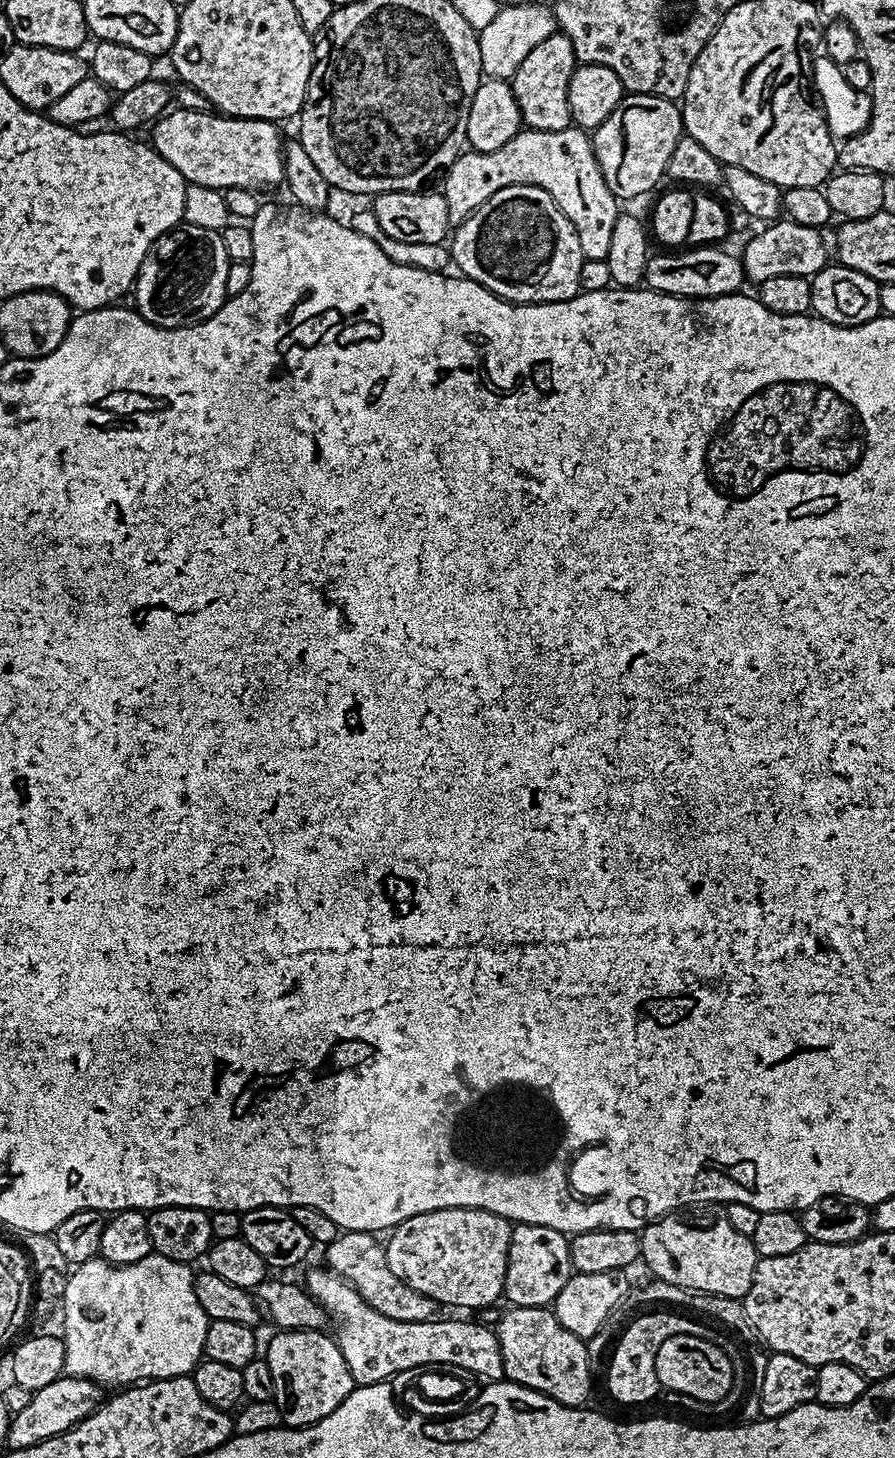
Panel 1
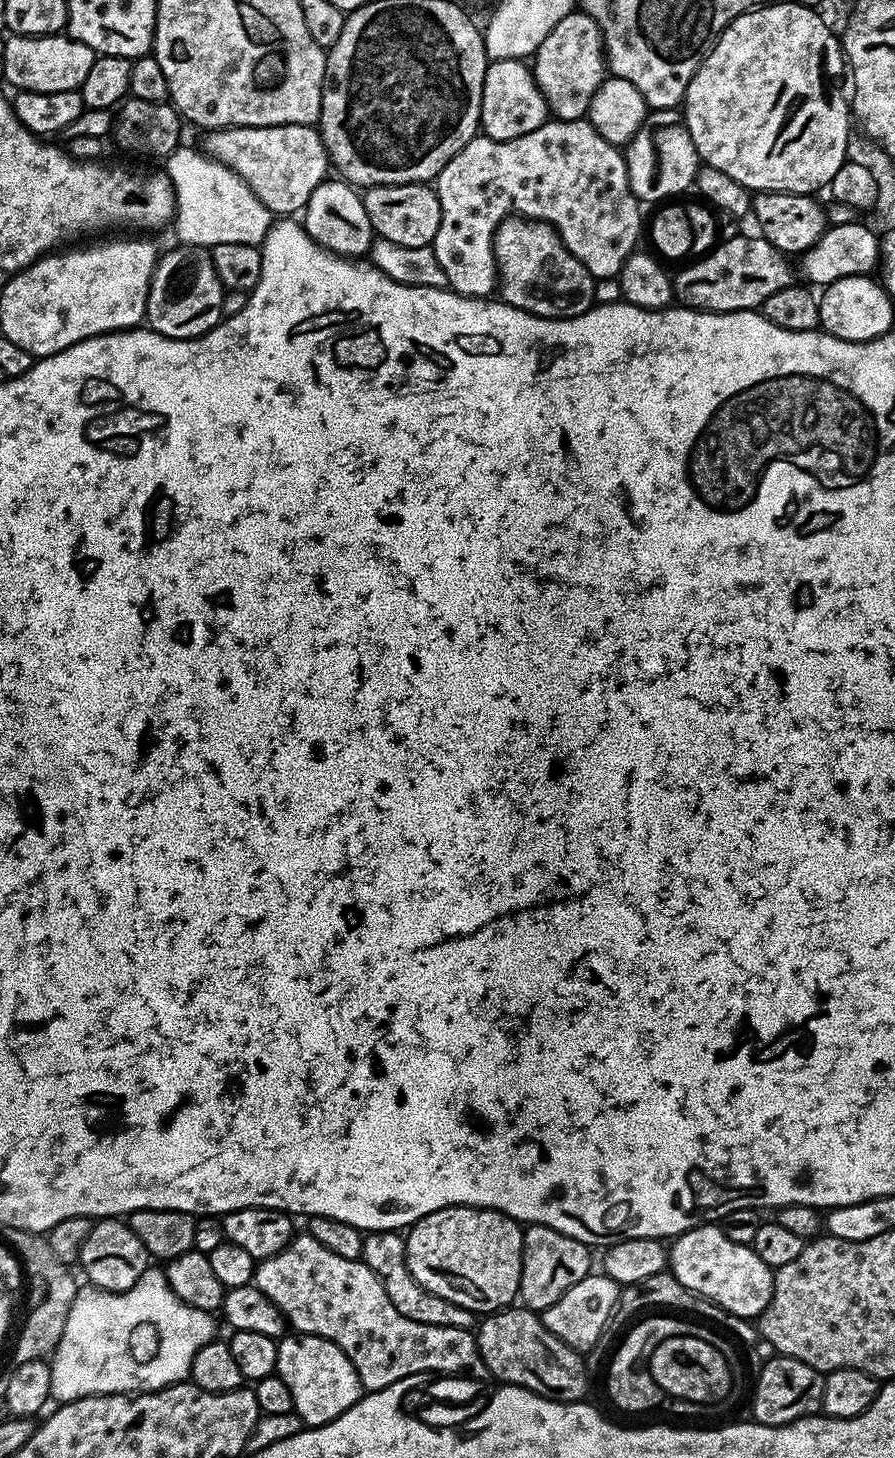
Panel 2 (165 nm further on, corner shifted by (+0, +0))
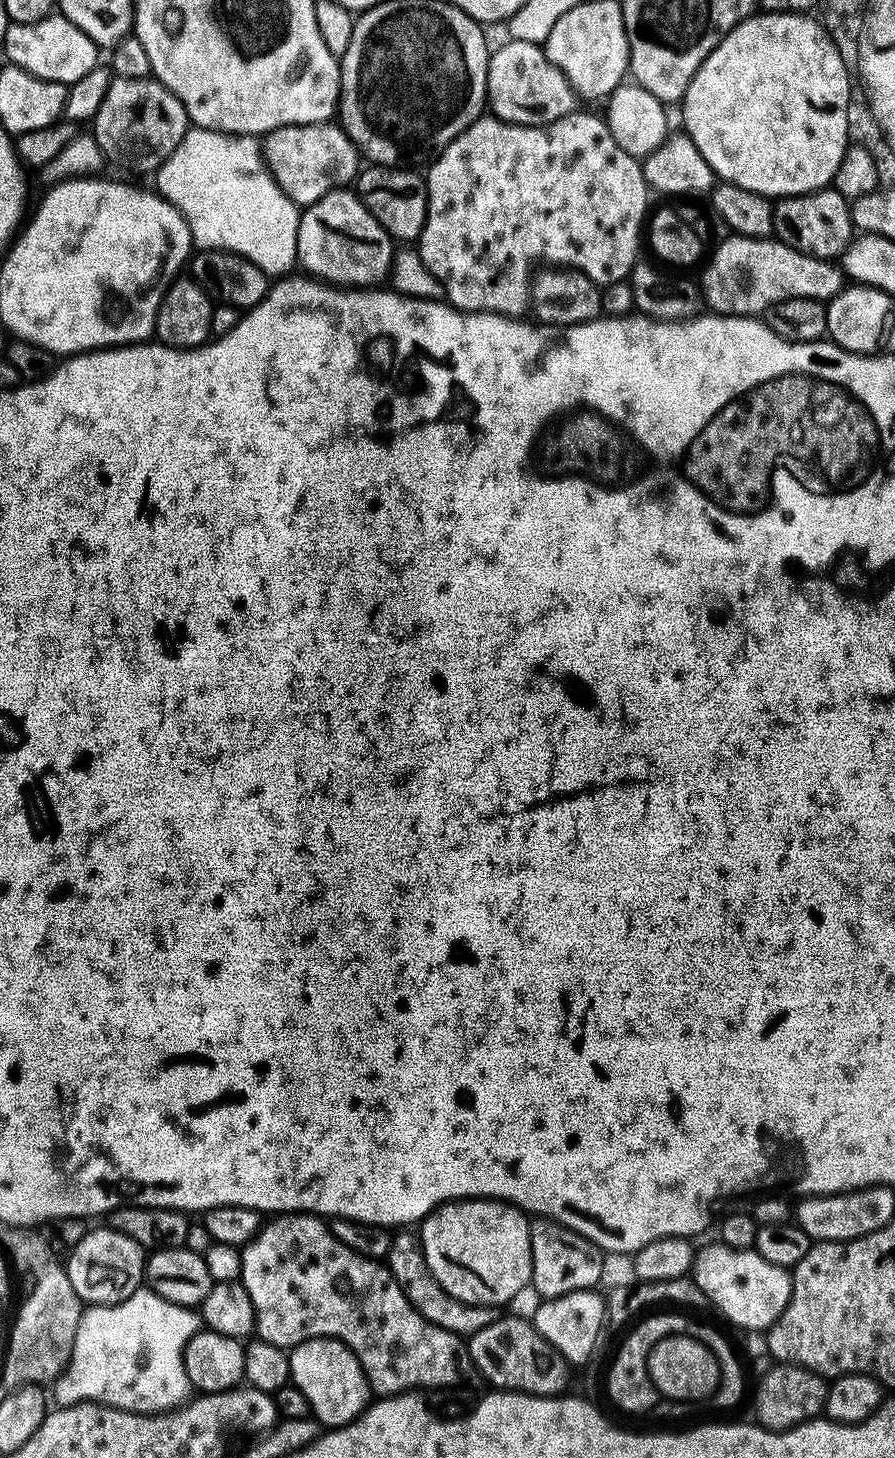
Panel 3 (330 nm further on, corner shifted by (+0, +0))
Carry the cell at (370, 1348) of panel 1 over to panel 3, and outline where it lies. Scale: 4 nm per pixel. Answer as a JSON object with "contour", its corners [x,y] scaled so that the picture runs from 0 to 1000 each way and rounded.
{"contour":[[[313,833],[294,840],[288,846],[270,856],[270,871],[267,879],[272,881],[275,888],[283,894],[283,904],[285,905],[285,916],[289,918],[302,920],[306,923],[325,926],[340,919],[350,919],[356,916],[364,916],[373,919],[380,919],[398,929],[404,940],[411,946],[411,951],[421,958],[444,957],[447,955],[461,953],[505,953],[514,947],[514,935],[521,933],[521,922],[515,917],[507,916],[503,912],[494,912],[494,909],[485,909],[456,892],[454,888],[445,882],[445,879],[438,876],[438,872],[426,865],[415,864],[387,855],[371,845],[370,842],[359,835],[352,833]]]}

